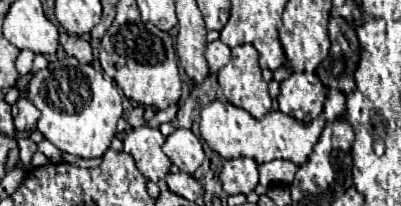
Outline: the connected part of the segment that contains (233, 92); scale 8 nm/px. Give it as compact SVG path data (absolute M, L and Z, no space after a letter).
M252 44L232 48L230 62L218 72L218 84L230 104L248 110L254 118L262 118L270 110L268 84L262 78L258 52Z

